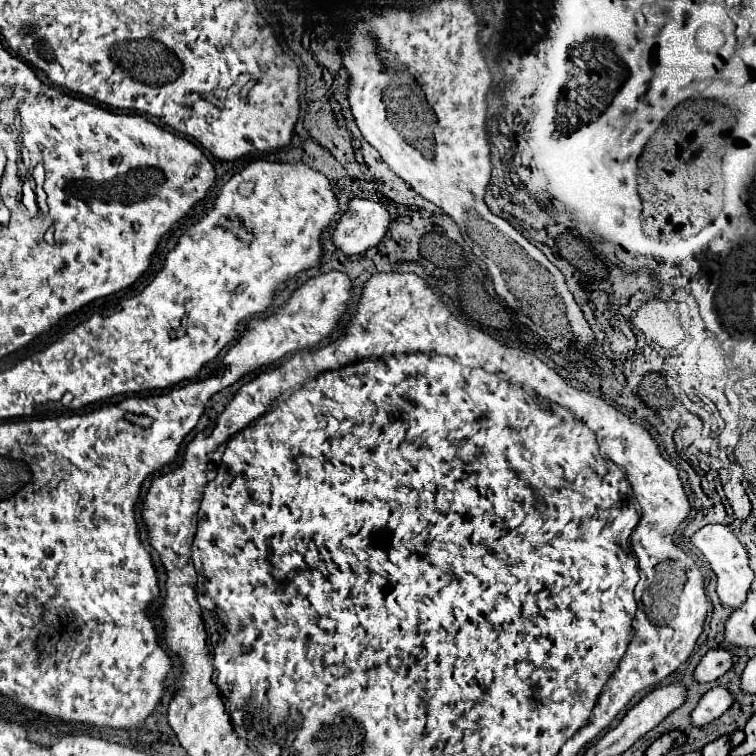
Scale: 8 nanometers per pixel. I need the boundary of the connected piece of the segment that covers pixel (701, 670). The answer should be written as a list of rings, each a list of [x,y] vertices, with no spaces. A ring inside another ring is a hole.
[[[724,648],[710,650],[702,656],[700,664],[696,666],[694,676],[698,682],[714,682],[724,672],[728,672],[736,664],[736,660],[738,660],[738,656],[734,656],[730,650],[724,650]]]

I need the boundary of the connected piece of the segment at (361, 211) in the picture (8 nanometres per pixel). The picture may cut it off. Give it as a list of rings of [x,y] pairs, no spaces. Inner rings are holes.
[[[352,198],[348,212],[340,218],[332,232],[332,242],[348,256],[364,254],[382,242],[390,230],[388,210],[372,200]]]

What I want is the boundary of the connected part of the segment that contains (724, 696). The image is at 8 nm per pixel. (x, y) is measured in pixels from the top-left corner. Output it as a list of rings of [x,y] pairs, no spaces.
[[[714,686],[700,698],[698,706],[694,708],[692,724],[702,728],[712,720],[720,718],[732,704],[734,704],[734,694],[724,686]]]

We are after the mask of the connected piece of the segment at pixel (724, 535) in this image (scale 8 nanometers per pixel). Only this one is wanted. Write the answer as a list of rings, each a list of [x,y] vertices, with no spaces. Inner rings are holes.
[[[708,524],[704,526],[702,530],[698,530],[692,540],[690,540],[702,554],[704,558],[710,562],[710,568],[716,572],[718,576],[718,582],[716,582],[716,592],[718,592],[718,598],[732,606],[732,608],[740,608],[740,604],[746,600],[748,592],[750,592],[750,584],[752,584],[752,578],[754,578],[754,572],[750,568],[750,558],[748,558],[748,552],[746,548],[742,546],[742,542],[738,540],[738,536],[728,528],[728,526],[722,526],[722,524]]]

